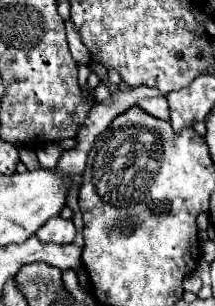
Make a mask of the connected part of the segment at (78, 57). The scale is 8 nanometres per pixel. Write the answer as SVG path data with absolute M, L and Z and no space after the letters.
M71 19L67 21L65 27L67 27L67 39L69 39L69 49L71 49L73 59L75 59L79 65L89 65L89 51L87 51L87 47L81 43L79 33L77 33L75 25L71 23Z

